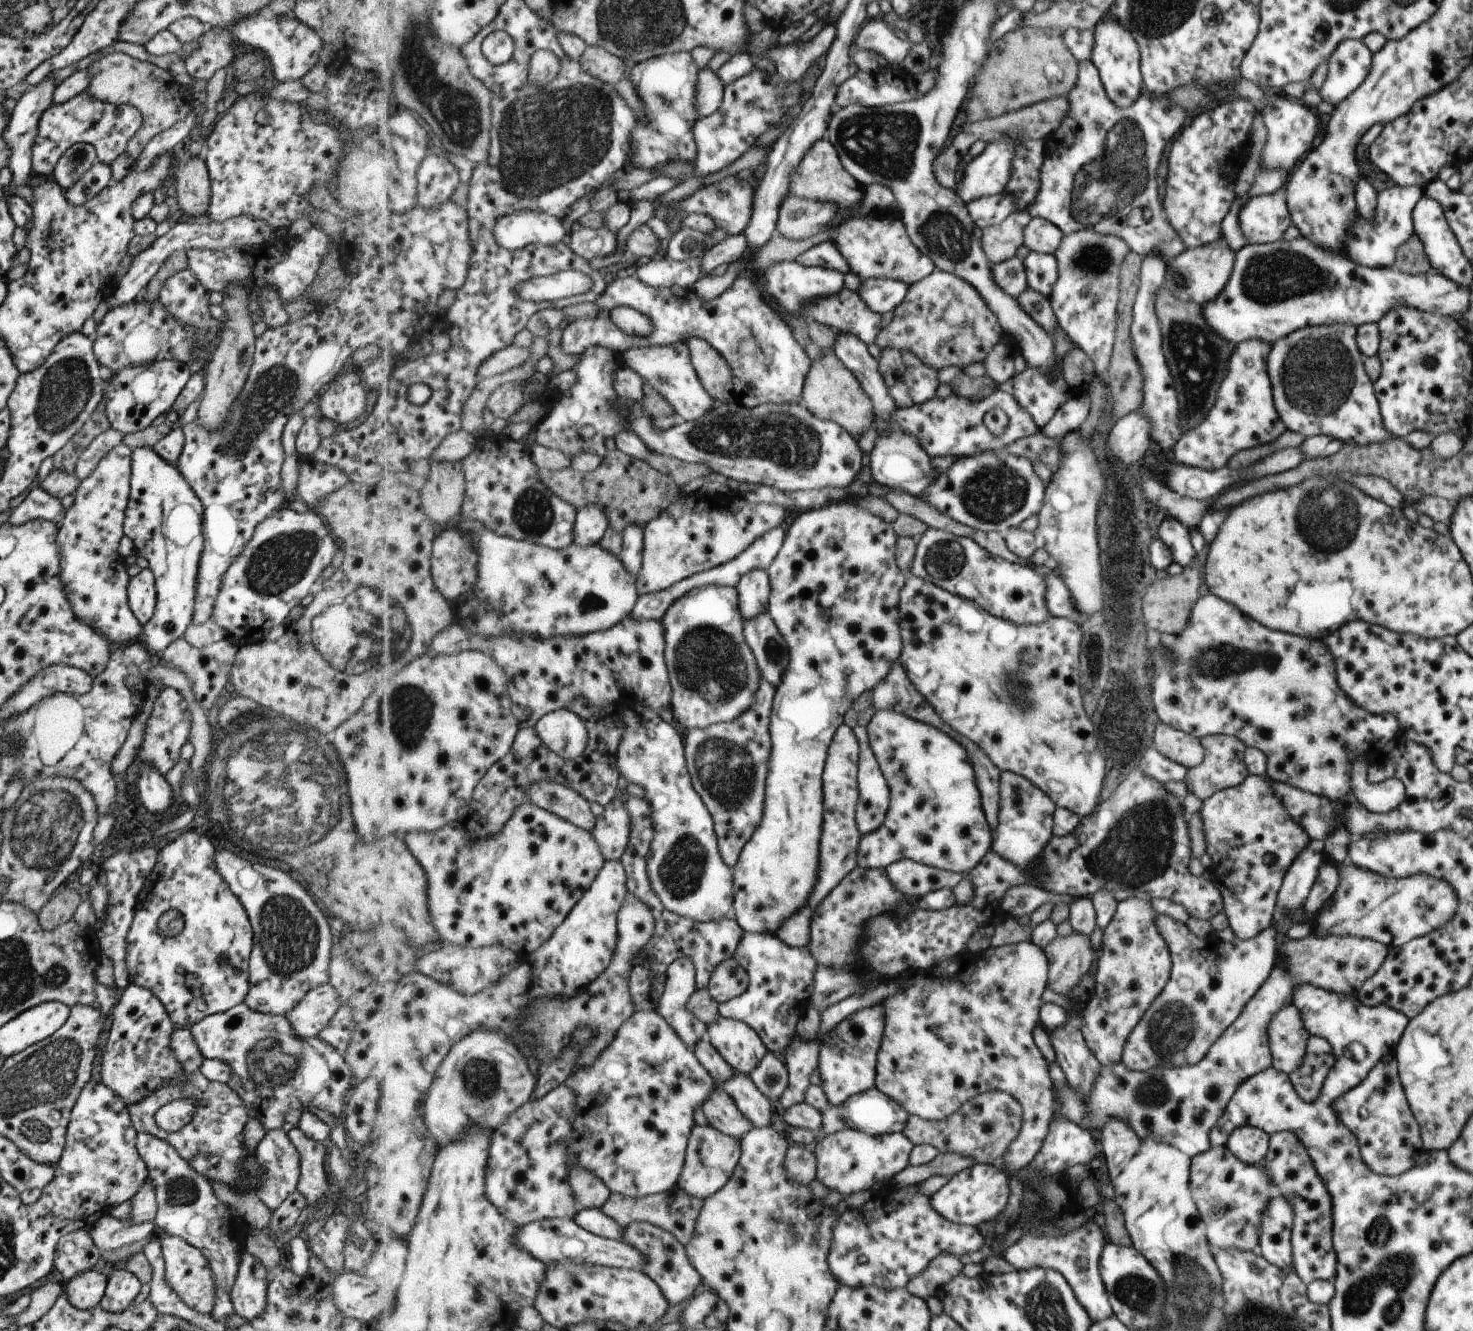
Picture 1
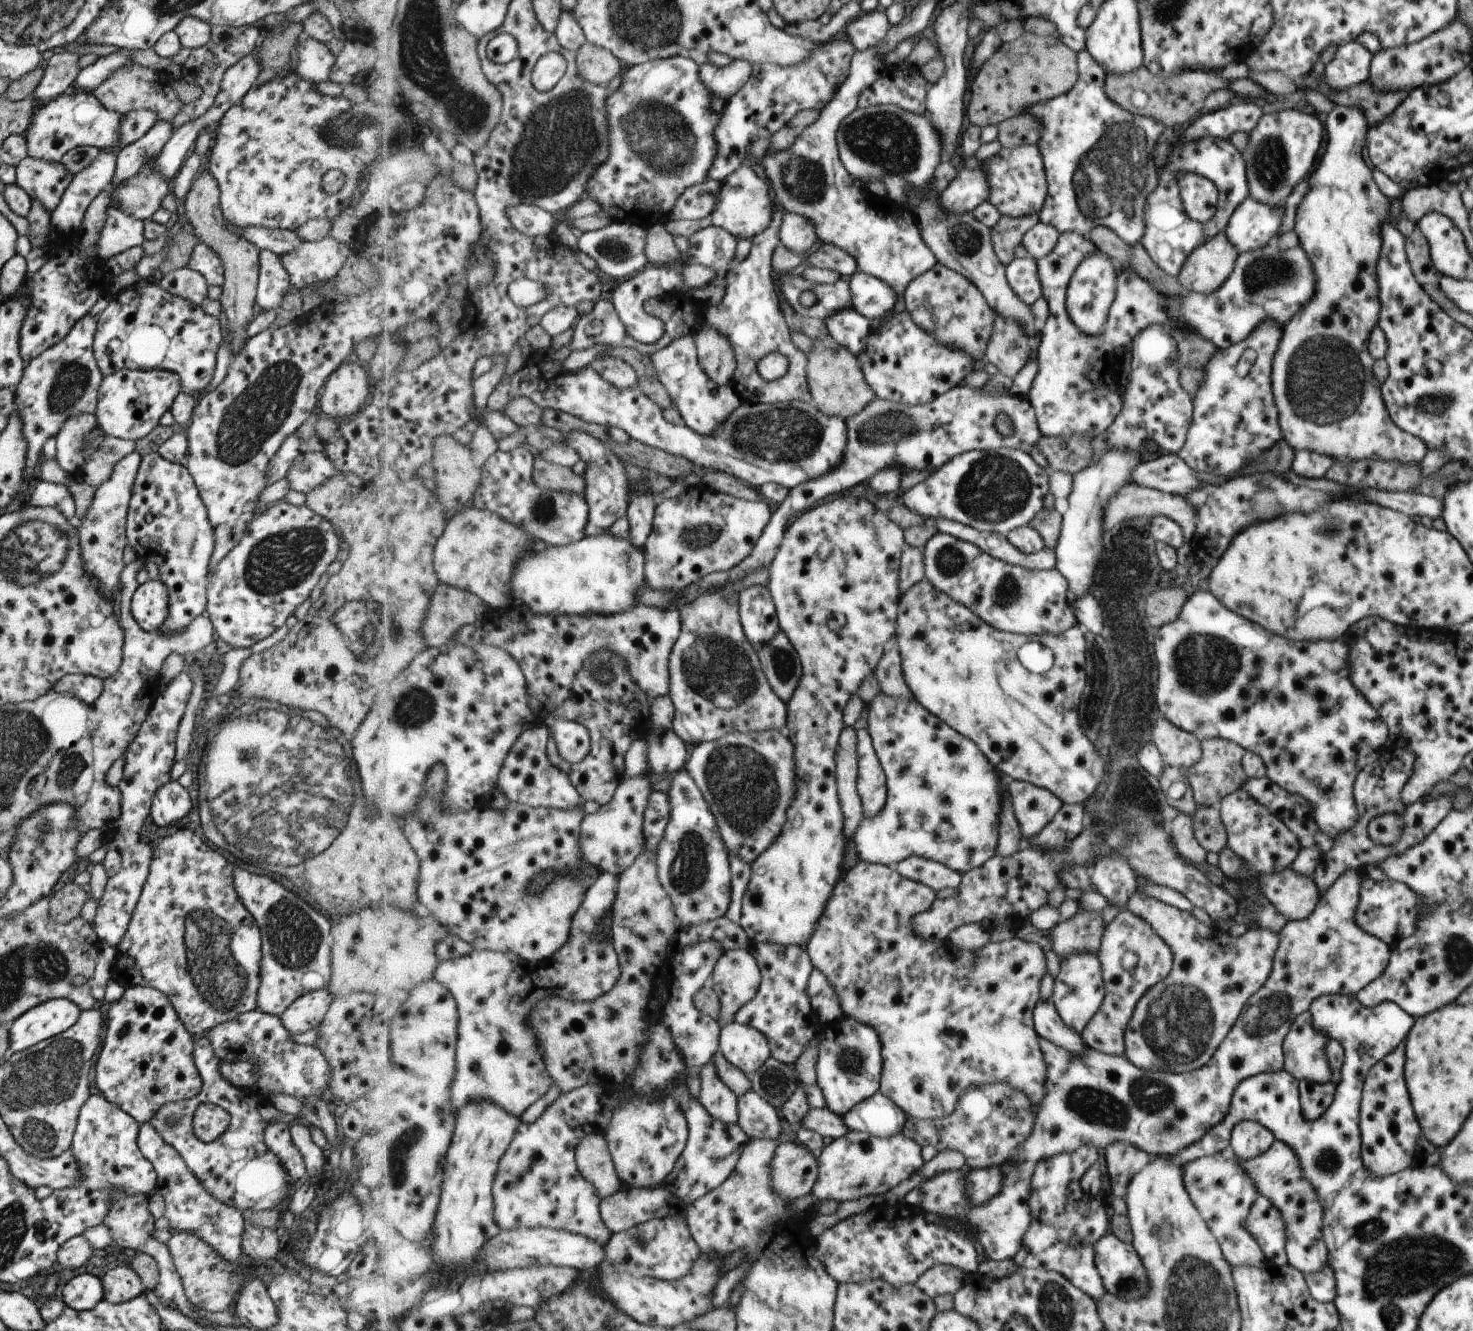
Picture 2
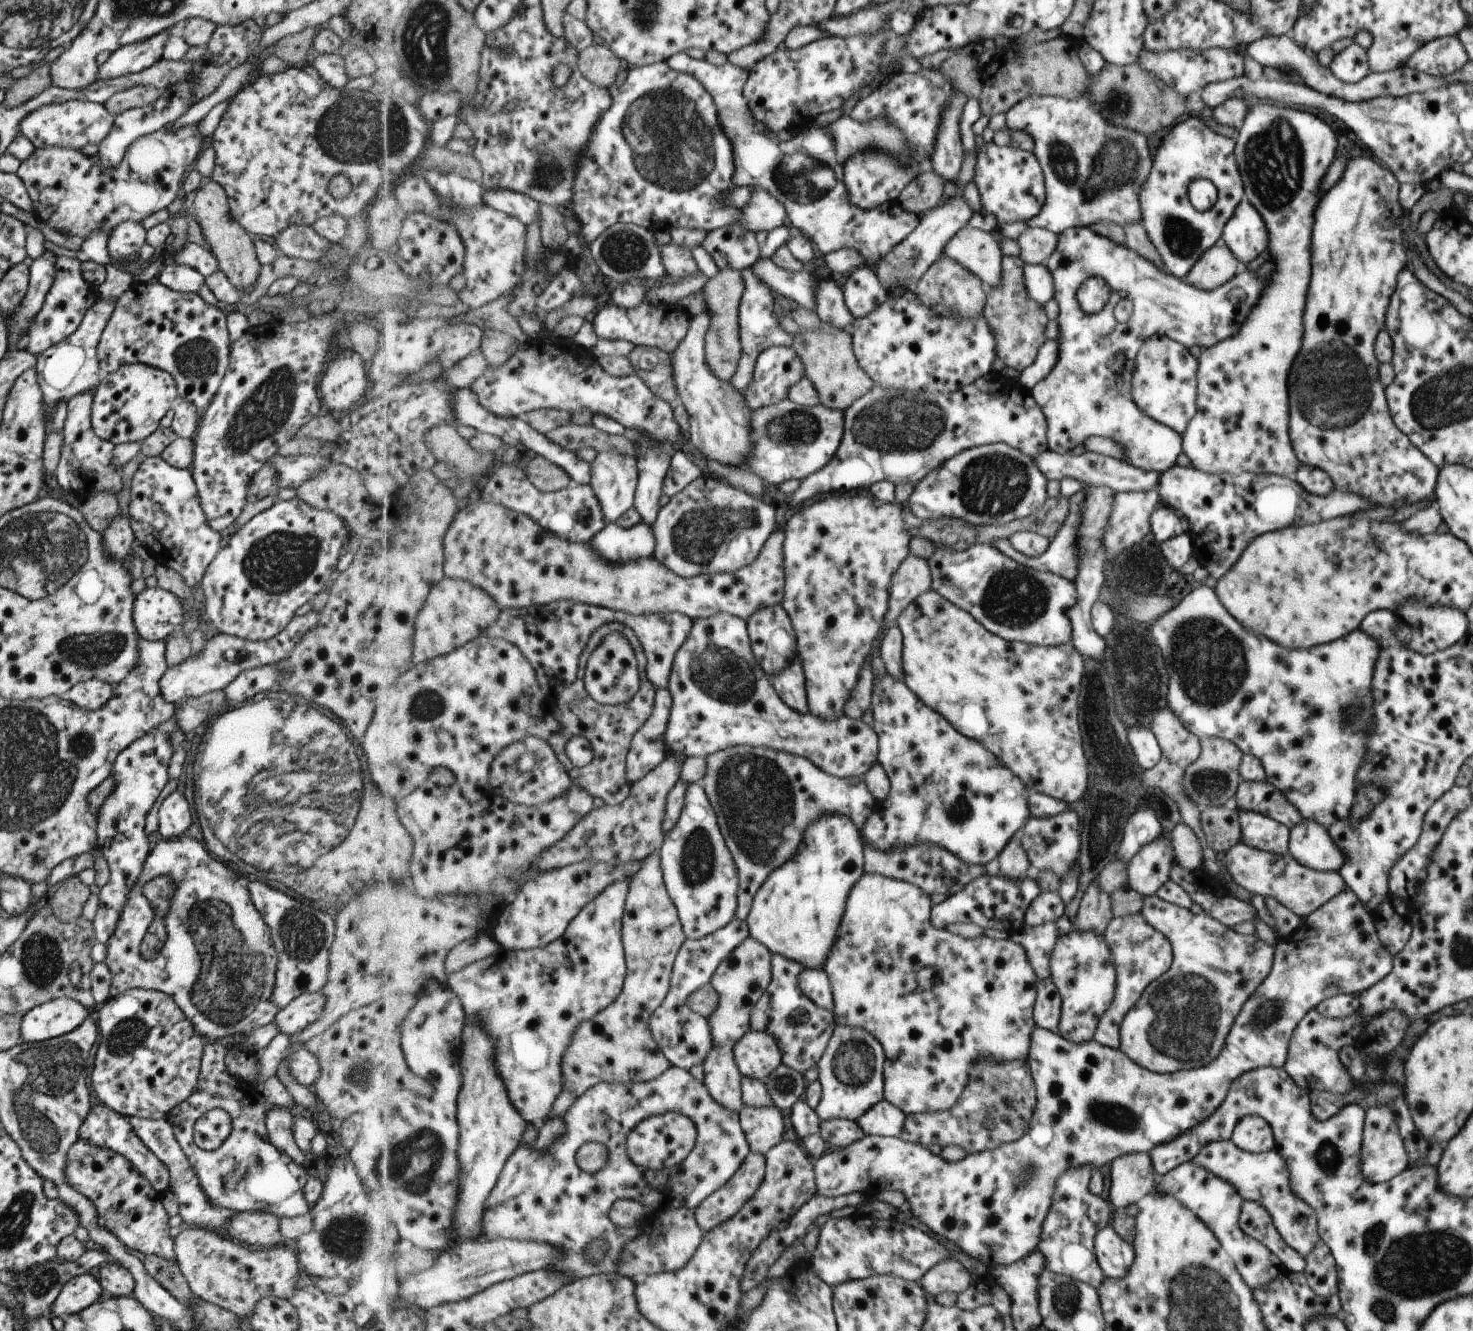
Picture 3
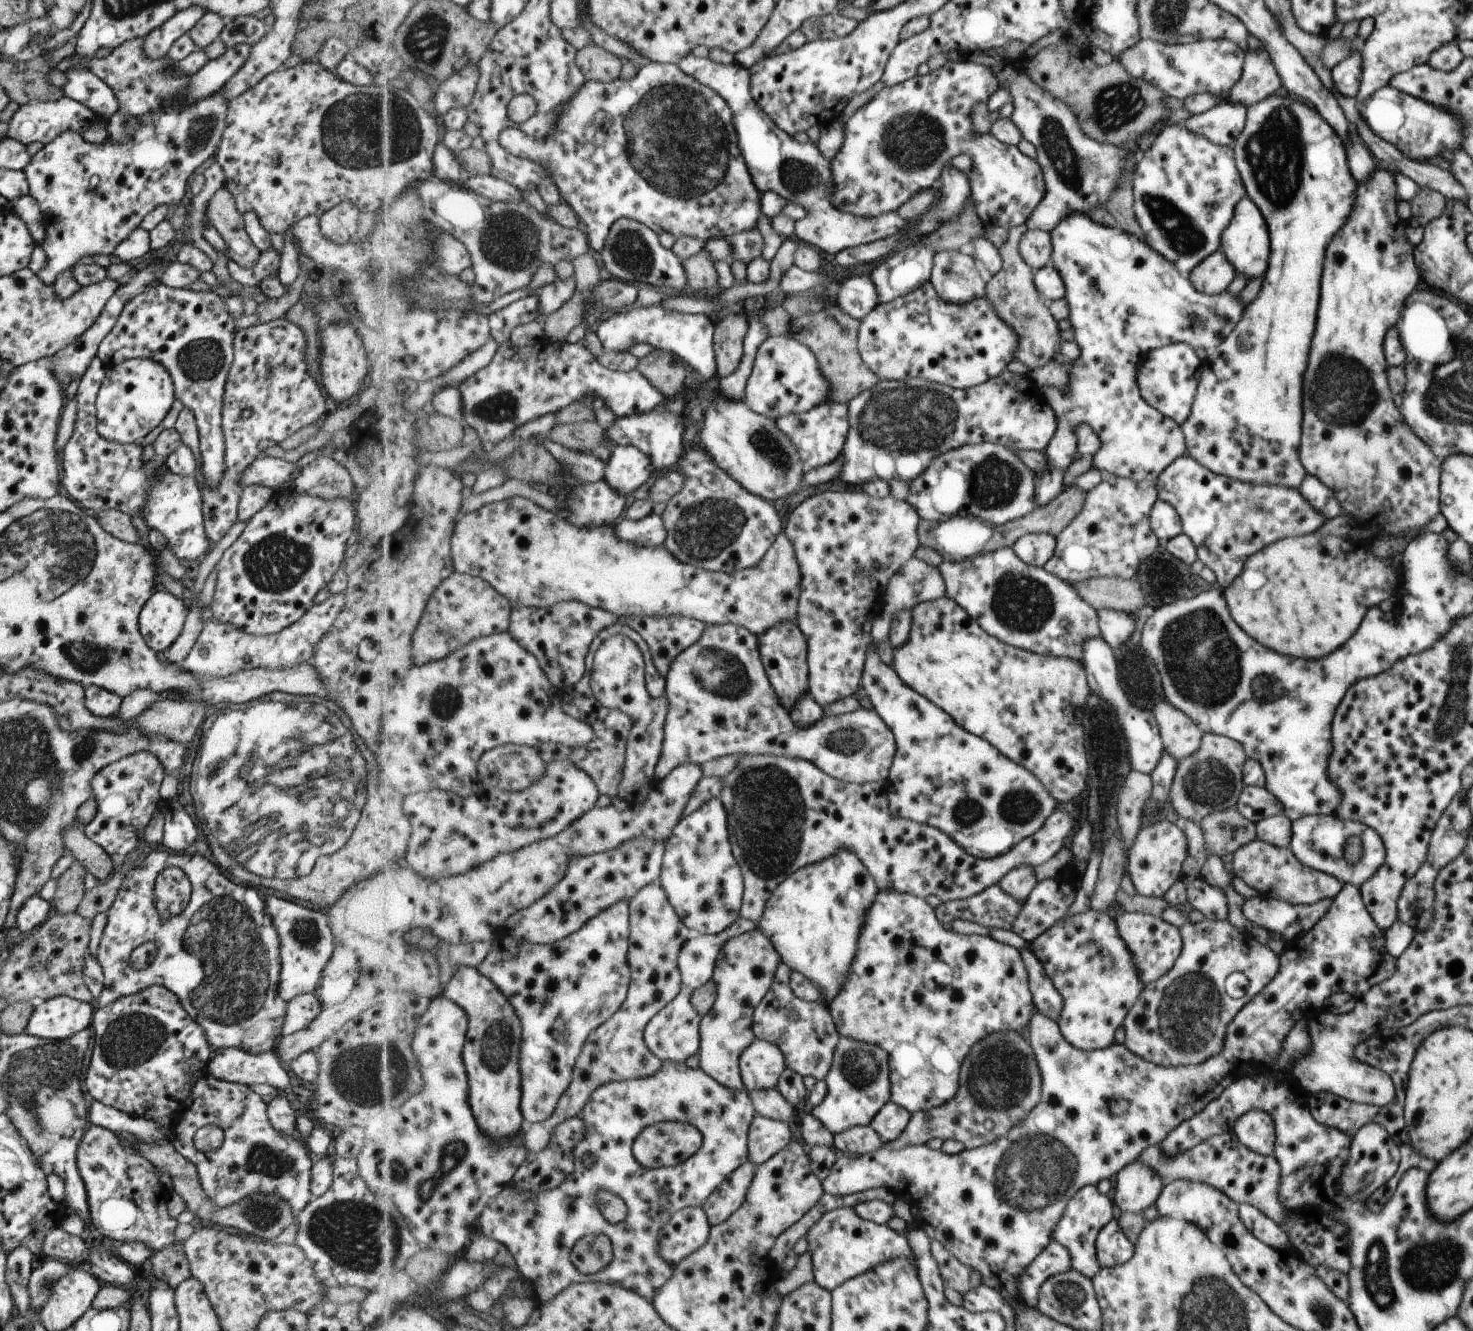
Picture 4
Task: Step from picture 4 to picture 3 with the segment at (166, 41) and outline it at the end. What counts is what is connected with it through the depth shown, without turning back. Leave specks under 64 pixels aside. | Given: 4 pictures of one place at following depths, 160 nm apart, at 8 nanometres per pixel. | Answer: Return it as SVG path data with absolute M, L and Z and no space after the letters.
M180 26L162 30L145 40L134 42L116 51L113 51L109 58L98 65L97 80L112 79L129 73L138 73L146 69L154 62L162 58L162 50L165 41L172 32L179 32Z

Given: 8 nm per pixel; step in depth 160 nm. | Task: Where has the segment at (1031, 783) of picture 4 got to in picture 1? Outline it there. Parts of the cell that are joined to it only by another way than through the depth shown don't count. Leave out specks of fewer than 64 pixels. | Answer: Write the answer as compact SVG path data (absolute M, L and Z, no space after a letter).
M881 709L876 711L867 727L872 749L876 754L877 760L880 762L880 767L881 770L884 771L885 778L888 779L889 788L892 790L892 802L885 822L872 833L862 835L860 849L858 850L858 866L869 867L870 869L886 869L894 862L899 862L903 859L911 859L918 863L945 869L946 871L955 871L961 874L968 874L971 872L990 852L992 852L994 846L994 832L992 826L989 824L988 816L984 811L976 770L974 769L974 764L970 761L966 746L961 741L953 738L953 735L941 730L939 727L921 722L919 719L914 719L908 714L896 710Z

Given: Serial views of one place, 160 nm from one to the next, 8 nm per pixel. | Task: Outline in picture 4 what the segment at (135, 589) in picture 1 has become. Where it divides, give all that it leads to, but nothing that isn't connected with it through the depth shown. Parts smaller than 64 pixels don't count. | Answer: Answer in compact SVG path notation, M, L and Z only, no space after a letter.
M153 591L138 614L138 629L145 644L165 654L180 635L186 619L187 602L170 593Z

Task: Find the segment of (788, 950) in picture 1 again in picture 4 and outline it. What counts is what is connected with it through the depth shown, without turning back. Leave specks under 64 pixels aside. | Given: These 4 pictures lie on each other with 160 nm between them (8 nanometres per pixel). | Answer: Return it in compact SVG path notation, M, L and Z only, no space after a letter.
M782 962L776 972L772 989L766 994L754 1014L754 1031L757 1039L780 1046L787 1066L801 1076L812 1076L825 1081L832 1070L841 1032L837 1030L830 1009L823 1003L811 1003L799 998L792 989L792 967Z

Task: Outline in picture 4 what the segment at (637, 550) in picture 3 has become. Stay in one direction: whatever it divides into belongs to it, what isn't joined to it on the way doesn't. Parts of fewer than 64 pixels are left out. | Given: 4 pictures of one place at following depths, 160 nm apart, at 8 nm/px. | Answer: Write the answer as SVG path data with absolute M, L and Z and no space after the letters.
M651 513L641 520L623 518L615 528L622 541L646 547L661 546L668 537L668 528L660 514Z

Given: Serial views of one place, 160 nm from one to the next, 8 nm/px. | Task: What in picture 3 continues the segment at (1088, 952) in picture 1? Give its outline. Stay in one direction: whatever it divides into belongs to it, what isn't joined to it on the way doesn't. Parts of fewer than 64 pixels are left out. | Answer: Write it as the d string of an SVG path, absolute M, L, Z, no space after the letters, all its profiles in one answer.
M1091 881L1079 903L1077 915L1071 916L1071 929L1103 935L1113 917L1111 894L1104 893Z

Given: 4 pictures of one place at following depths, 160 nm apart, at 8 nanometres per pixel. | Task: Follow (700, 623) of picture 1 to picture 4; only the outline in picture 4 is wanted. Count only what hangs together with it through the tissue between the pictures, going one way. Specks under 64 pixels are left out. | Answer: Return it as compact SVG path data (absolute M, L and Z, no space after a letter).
M733 623L708 625L705 629L704 636L700 638L700 641L696 642L695 645L681 653L676 658L667 676L666 694L667 698L670 700L670 709L664 728L664 749L662 750L662 755L656 766L656 777L659 780L667 778L678 766L680 767L687 763L695 763L703 766L706 762L715 760L716 758L718 759L725 755L775 755L792 759L800 758L808 760L809 762L814 762L827 774L848 783L888 783L890 770L892 769L896 754L898 753L898 742L894 730L890 728L890 726L884 721L884 718L881 718L881 715L874 708L867 710L867 708L861 707L850 713L825 717L821 719L819 723L814 724L813 727L806 729L797 728L790 712L780 703L780 697L776 693L769 678L762 654L760 653L760 638L756 634L753 634L753 631L742 626L737 626Z

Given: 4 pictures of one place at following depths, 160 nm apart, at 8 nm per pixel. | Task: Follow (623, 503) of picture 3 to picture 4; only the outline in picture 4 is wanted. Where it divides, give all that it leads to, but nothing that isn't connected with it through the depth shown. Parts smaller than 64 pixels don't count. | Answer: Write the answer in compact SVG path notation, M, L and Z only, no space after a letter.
M616 444L606 466L605 480L622 495L633 494L655 472L652 458L639 447Z

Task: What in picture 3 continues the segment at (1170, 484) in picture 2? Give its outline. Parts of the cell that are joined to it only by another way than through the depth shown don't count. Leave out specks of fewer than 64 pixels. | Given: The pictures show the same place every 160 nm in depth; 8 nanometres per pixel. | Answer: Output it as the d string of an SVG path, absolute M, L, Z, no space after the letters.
M1047 448L1045 452L1041 452L1033 460L1039 467L1039 470L1043 472L1045 478L1049 480L1059 481L1061 478L1073 478L1073 480L1080 481L1083 486L1107 487L1114 493L1155 489L1160 475L1153 471L1139 470L1125 461L1100 455L1099 453L1090 453L1089 451L1085 451L1079 456L1073 456L1071 453L1060 455Z

